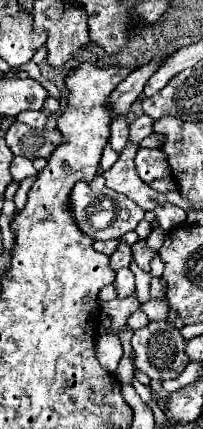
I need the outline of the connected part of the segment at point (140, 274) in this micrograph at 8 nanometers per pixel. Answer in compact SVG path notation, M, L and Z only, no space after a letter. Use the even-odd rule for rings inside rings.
M135 262L129 266L135 274L135 280L137 280L137 296L139 296L139 302L149 302L151 296L149 296L149 282L151 282L151 274L143 272Z

